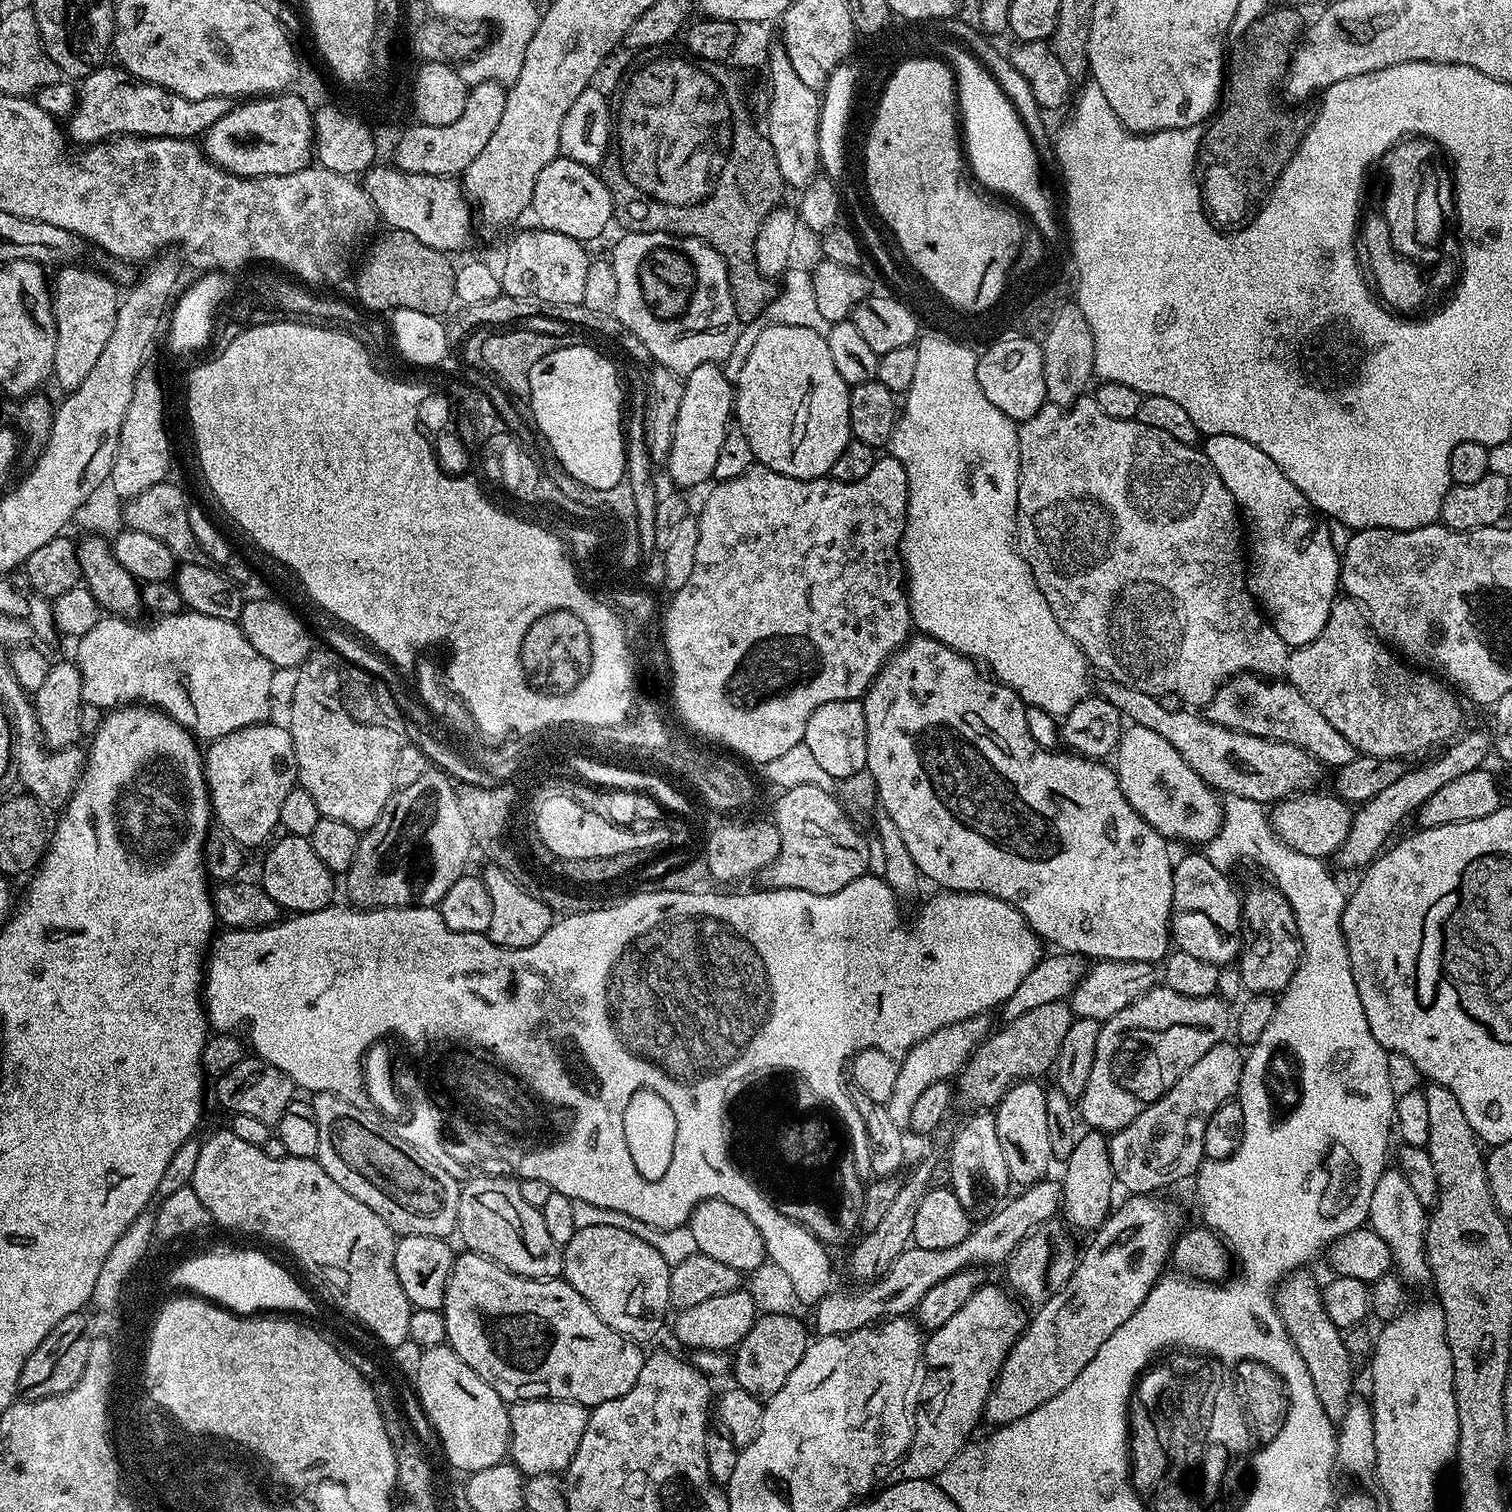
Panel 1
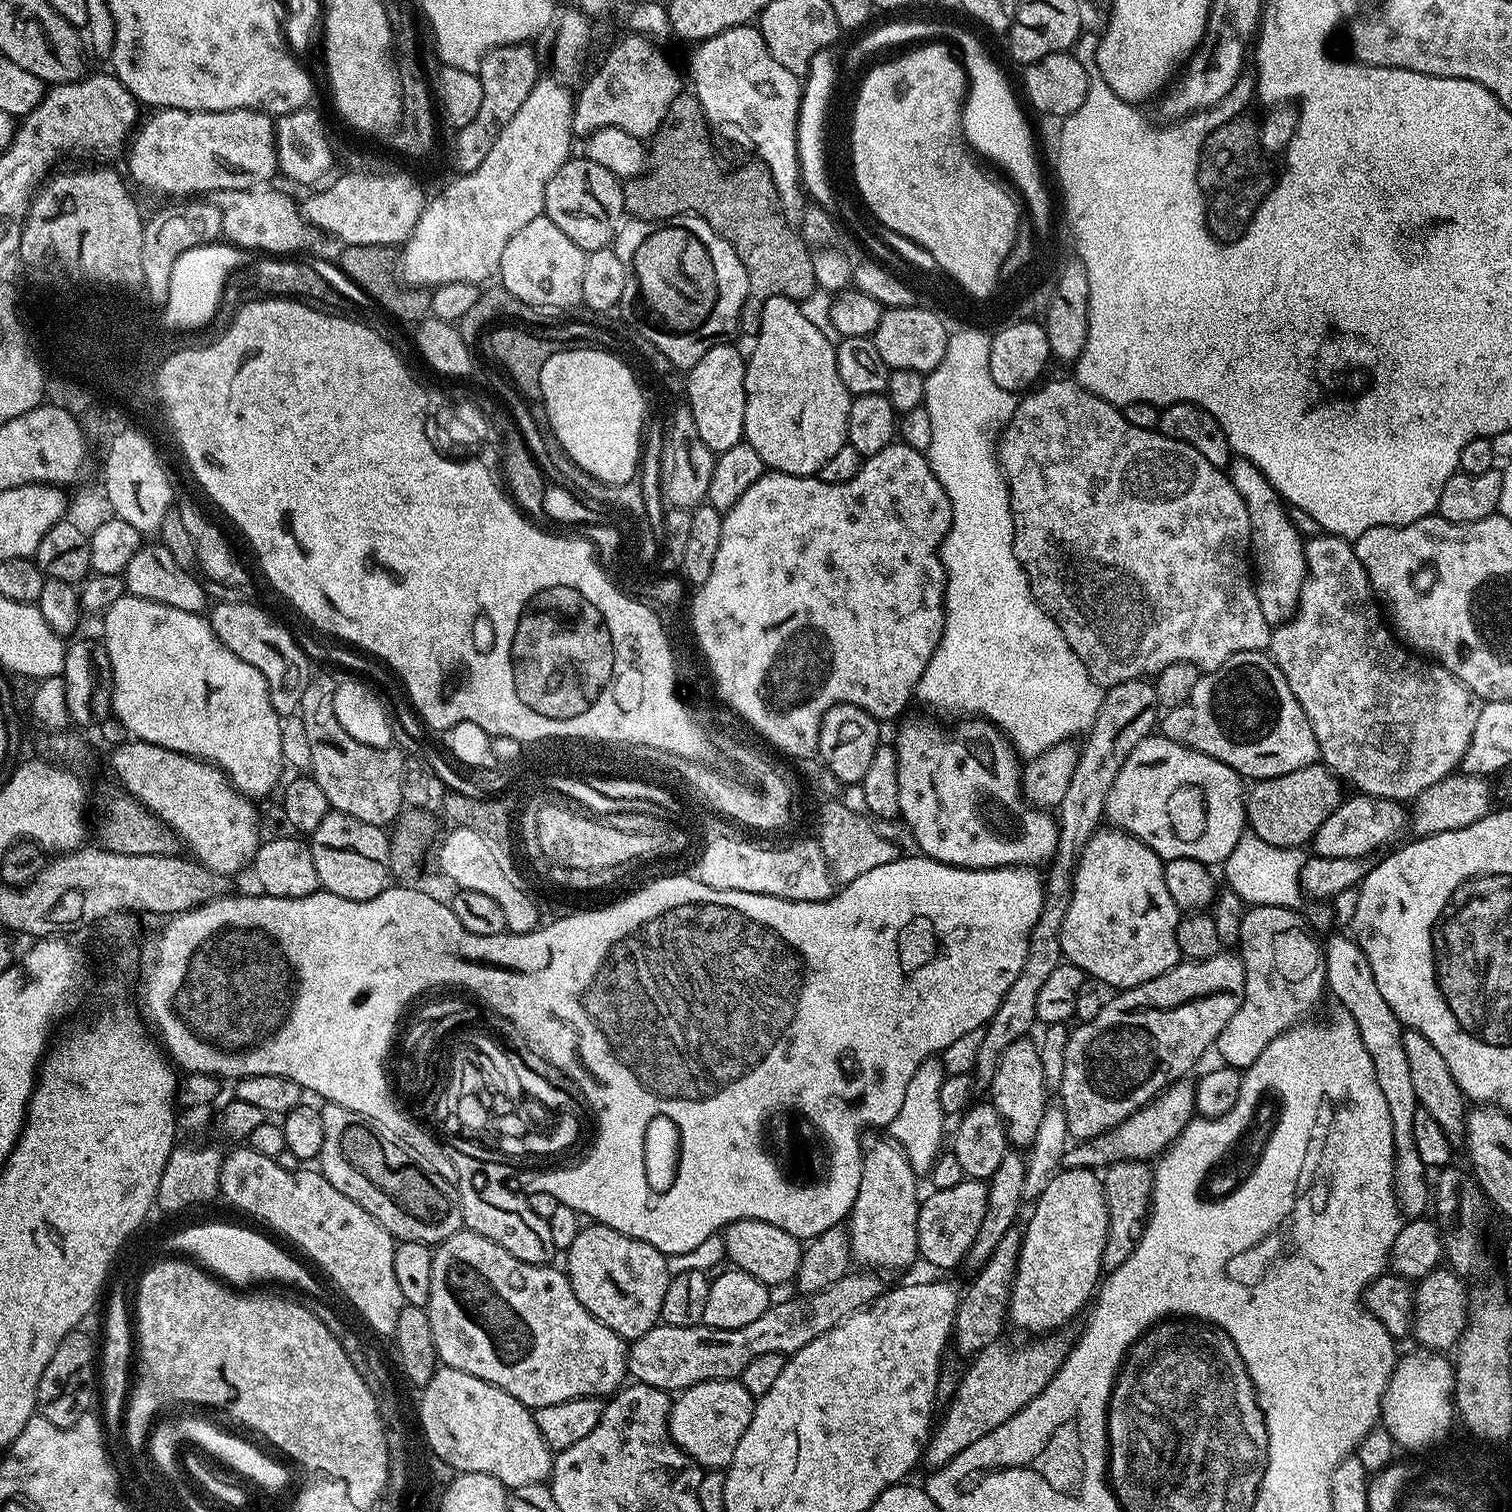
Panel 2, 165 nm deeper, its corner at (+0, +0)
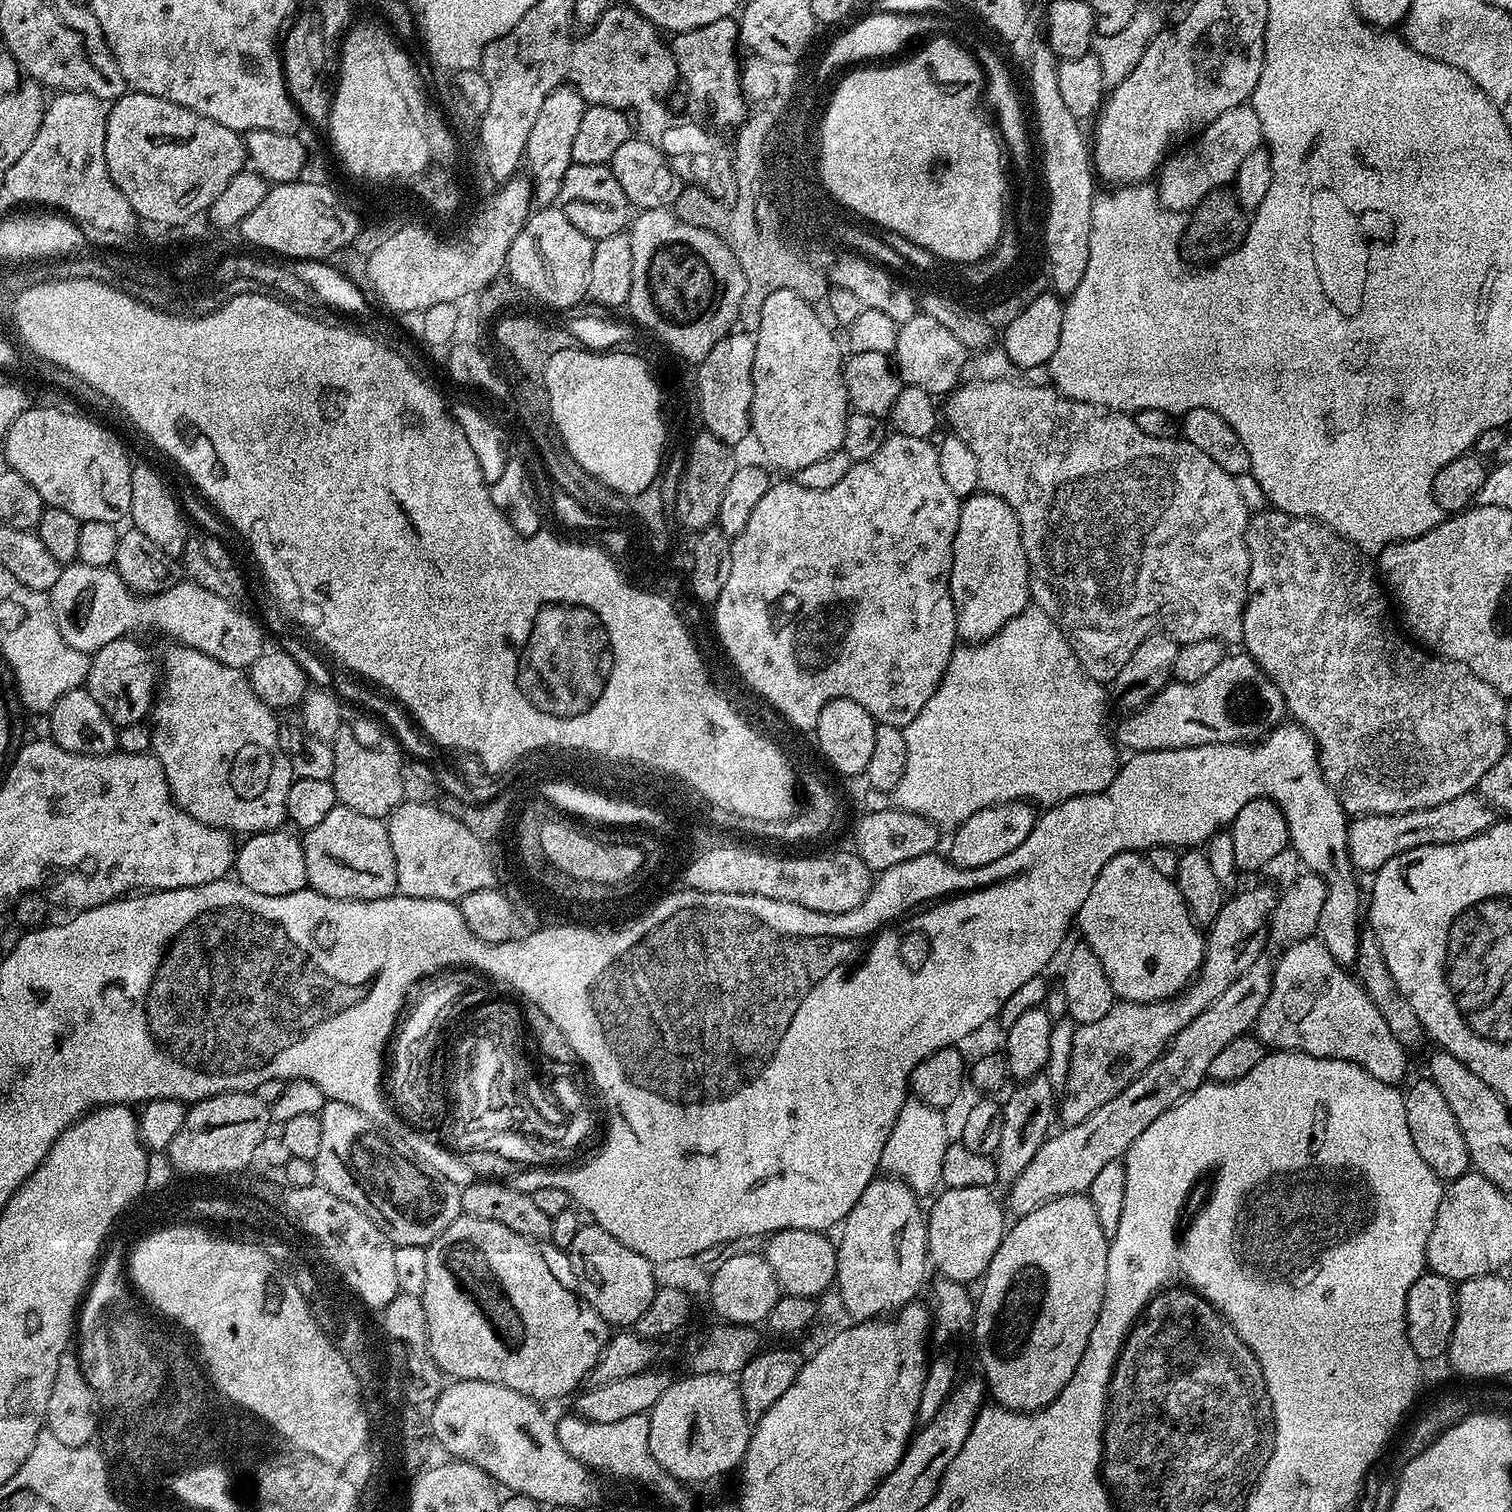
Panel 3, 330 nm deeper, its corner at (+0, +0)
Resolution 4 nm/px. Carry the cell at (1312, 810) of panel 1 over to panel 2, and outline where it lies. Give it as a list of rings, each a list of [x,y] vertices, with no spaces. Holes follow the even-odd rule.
[[[1352,794],[1345,799],[1344,803],[1318,826],[1316,836],[1310,844],[1315,855],[1326,858],[1358,858],[1363,860],[1371,857],[1371,852],[1379,850],[1383,844],[1391,840],[1399,841],[1405,828],[1406,832],[1406,808],[1401,801],[1387,800],[1377,796]]]

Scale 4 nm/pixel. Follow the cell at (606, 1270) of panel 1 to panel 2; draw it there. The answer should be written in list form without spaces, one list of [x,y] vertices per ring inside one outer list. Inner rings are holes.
[[[593,1222],[588,1228],[580,1230],[578,1238],[574,1238],[572,1245],[566,1249],[566,1256],[566,1275],[578,1302],[582,1302],[582,1306],[586,1306],[586,1310],[594,1318],[598,1318],[598,1322],[614,1330],[614,1334],[631,1342],[661,1323],[662,1298],[666,1298],[666,1286],[670,1279],[668,1257],[663,1252],[638,1238],[630,1238],[610,1226]]]

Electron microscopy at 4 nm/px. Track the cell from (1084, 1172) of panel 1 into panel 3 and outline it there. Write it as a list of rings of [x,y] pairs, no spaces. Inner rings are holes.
[[[1084,1194],[1047,1200],[1015,1223],[1005,1231],[979,1285],[974,1321],[976,1356],[991,1399],[993,1396],[999,1407],[1010,1412],[1039,1412],[1058,1398],[1078,1362],[1082,1362],[1090,1330],[1094,1330],[1094,1322],[1100,1317],[1110,1242],[1098,1222],[1098,1214],[1094,1214],[1092,1201]]]

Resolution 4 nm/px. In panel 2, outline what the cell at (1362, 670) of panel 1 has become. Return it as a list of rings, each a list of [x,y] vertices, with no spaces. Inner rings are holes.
[[[1317,534],[1305,543],[1304,557],[1308,563],[1308,573],[1304,576],[1300,601],[1296,611],[1289,619],[1285,620],[1283,624],[1273,627],[1272,641],[1269,642],[1267,651],[1278,666],[1278,670],[1282,670],[1286,682],[1290,682],[1290,690],[1294,690],[1294,698],[1298,698],[1298,702],[1314,730],[1314,738],[1318,738],[1320,760],[1324,767],[1340,777],[1345,785],[1353,784],[1356,787],[1353,789],[1357,793],[1387,800],[1411,802],[1418,794],[1422,794],[1424,790],[1434,786],[1434,782],[1442,782],[1442,778],[1453,775],[1461,767],[1466,750],[1474,738],[1474,726],[1478,723],[1482,701],[1474,694],[1474,690],[1470,690],[1470,686],[1466,686],[1458,678],[1454,678],[1454,674],[1450,674],[1450,670],[1446,670],[1441,664],[1409,650],[1396,639],[1382,615],[1382,609],[1376,596],[1372,593],[1366,570],[1362,566],[1362,562],[1358,562],[1358,554],[1353,541],[1344,540],[1340,536],[1331,534]]]

